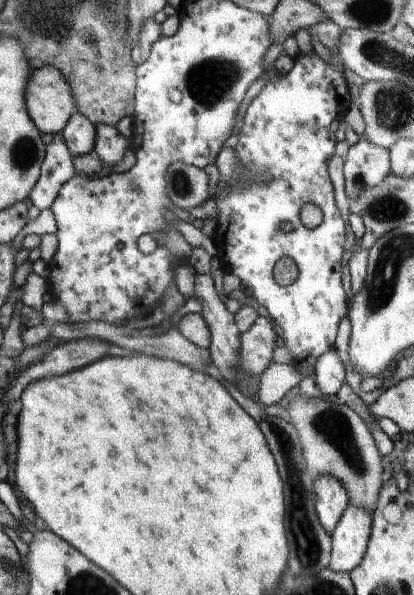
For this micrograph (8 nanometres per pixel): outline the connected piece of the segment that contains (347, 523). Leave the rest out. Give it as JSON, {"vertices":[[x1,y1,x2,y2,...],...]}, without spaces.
{"vertices":[[349,505,343,513,341,519,337,523,337,527,333,529,330,535,333,537,333,551,330,555,331,571,339,573,351,573,362,565,366,551,369,549,370,539,373,533,373,516,365,509,359,509,355,505]]}

